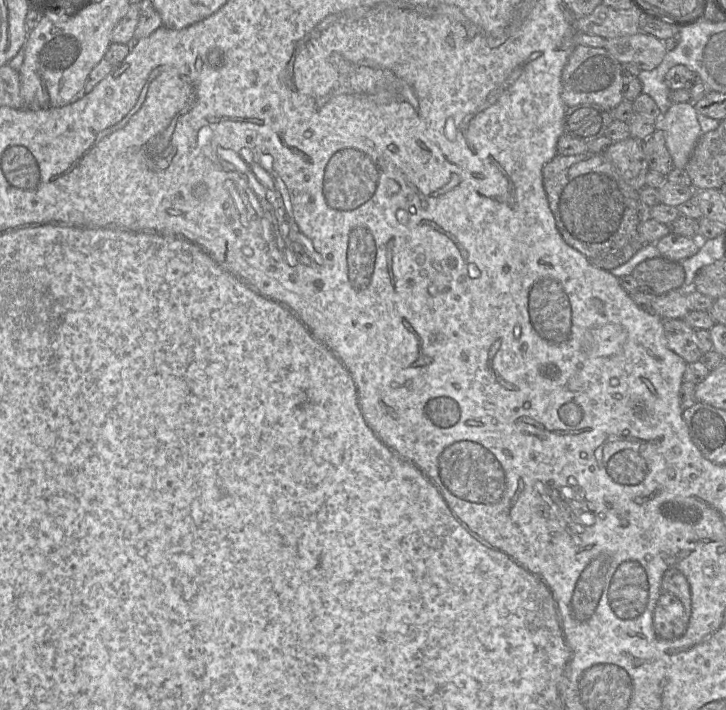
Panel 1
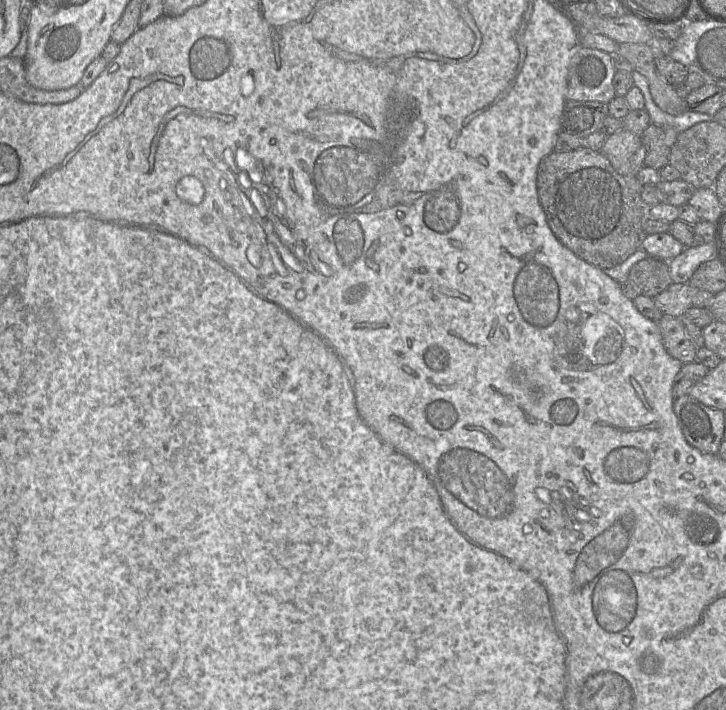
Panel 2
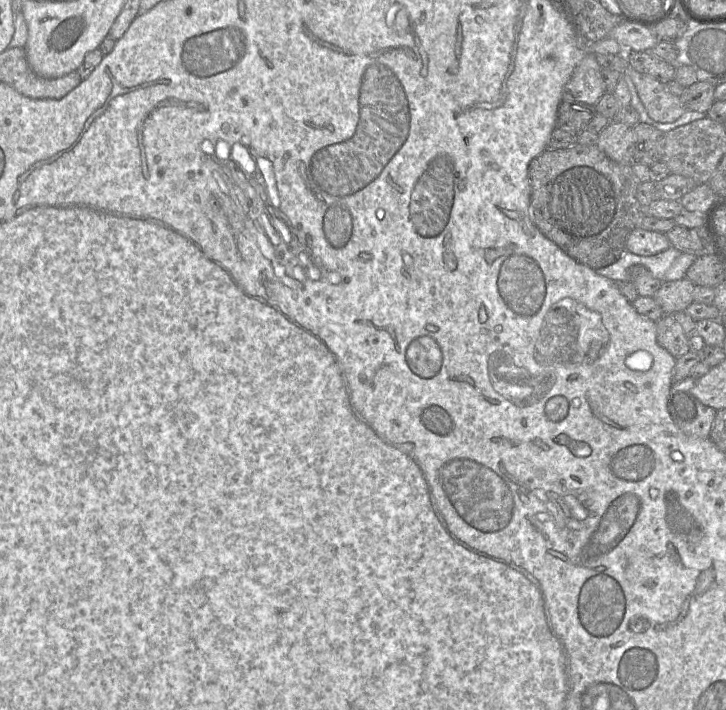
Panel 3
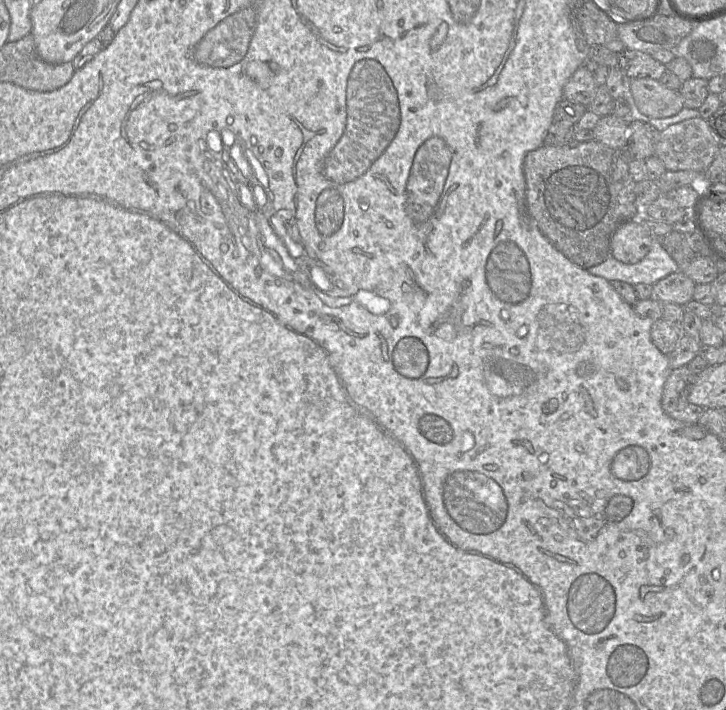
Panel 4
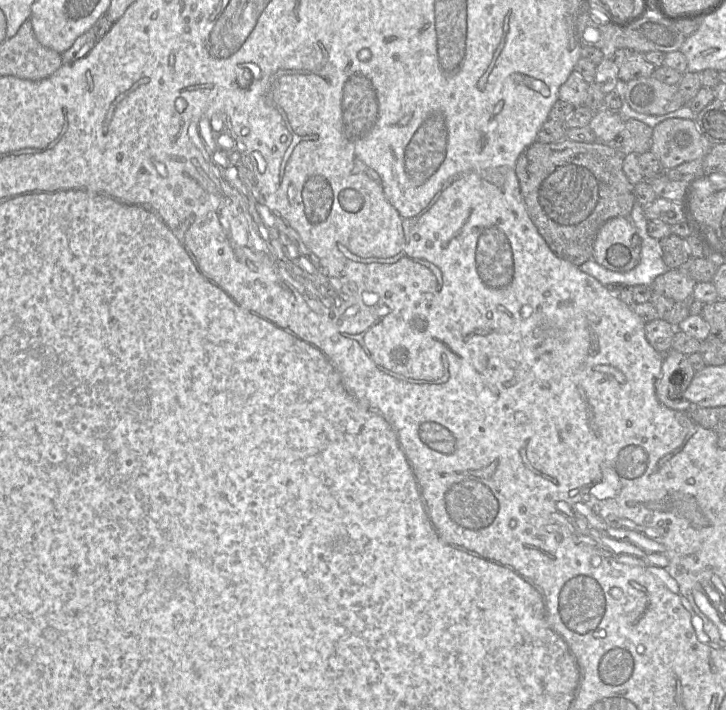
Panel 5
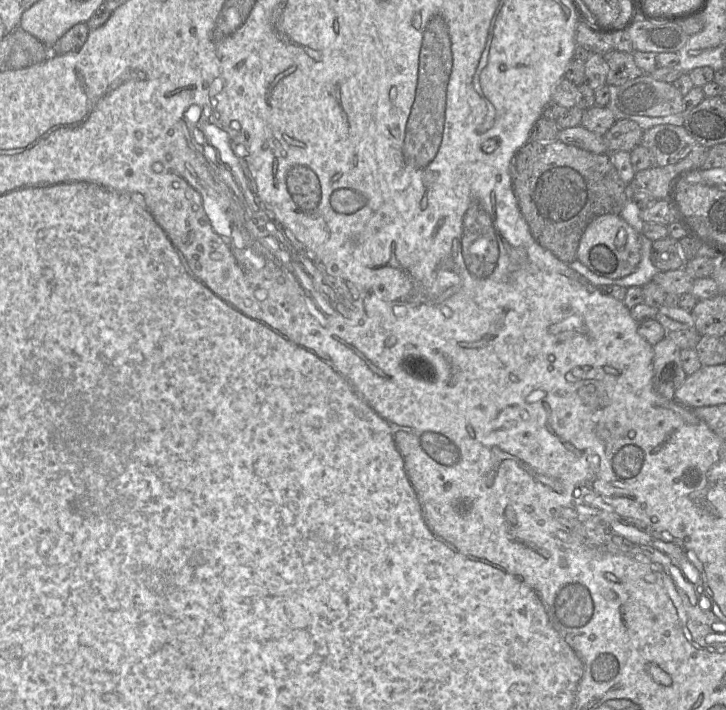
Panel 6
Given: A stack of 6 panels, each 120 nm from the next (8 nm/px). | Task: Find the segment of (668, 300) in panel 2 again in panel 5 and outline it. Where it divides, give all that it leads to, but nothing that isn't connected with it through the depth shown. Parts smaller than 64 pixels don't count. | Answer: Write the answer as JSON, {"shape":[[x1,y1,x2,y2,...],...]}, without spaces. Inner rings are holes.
{"shape":[[670,269,655,278,650,286,652,293,664,295,676,302,685,302,693,296,696,282,683,270]]}

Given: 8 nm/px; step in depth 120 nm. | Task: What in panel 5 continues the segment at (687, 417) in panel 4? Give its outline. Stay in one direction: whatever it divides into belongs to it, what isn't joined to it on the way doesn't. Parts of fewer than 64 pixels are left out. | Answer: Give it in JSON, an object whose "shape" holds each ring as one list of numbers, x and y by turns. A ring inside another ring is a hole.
{"shape":[[670,349,663,356,661,376,657,382,656,396,658,400,668,408,680,412,687,412,693,406,691,402,684,398,684,392,691,383,695,375,695,370,688,362,686,355]]}

